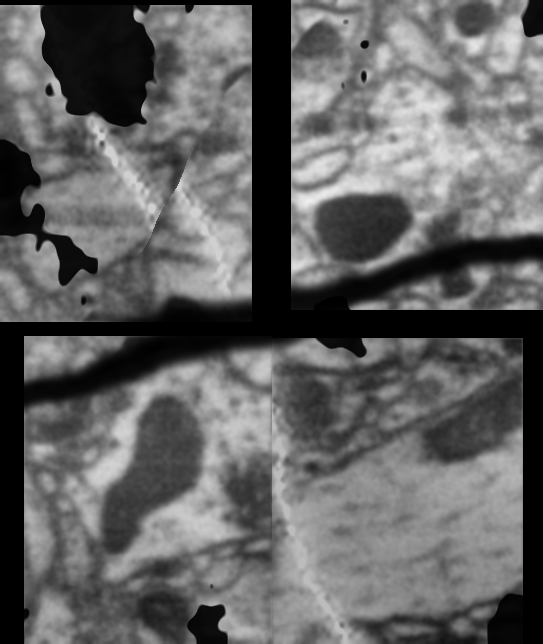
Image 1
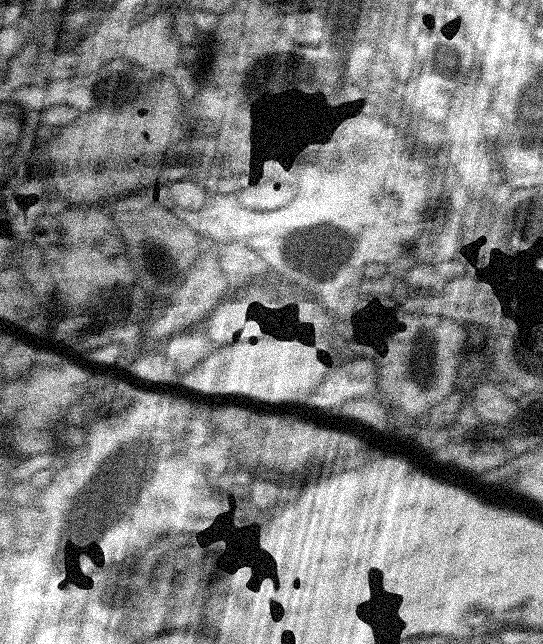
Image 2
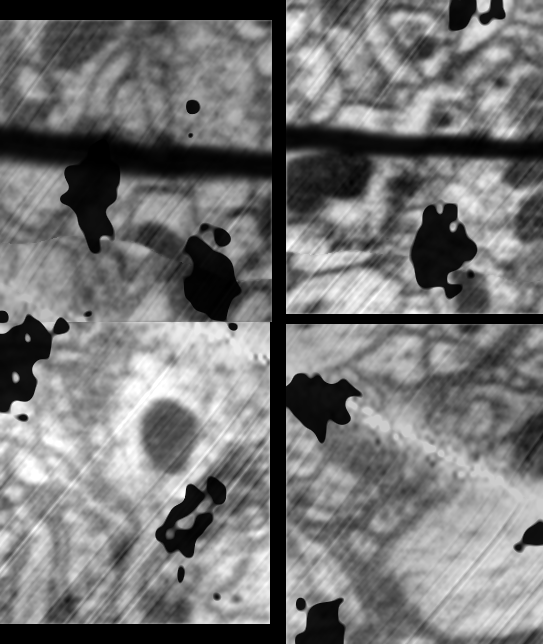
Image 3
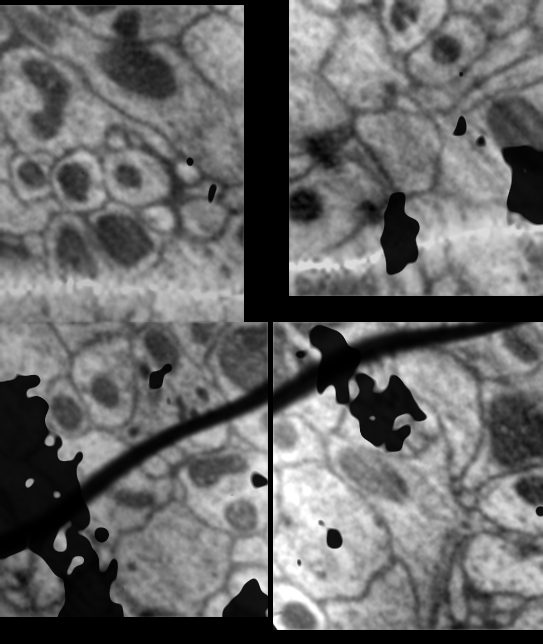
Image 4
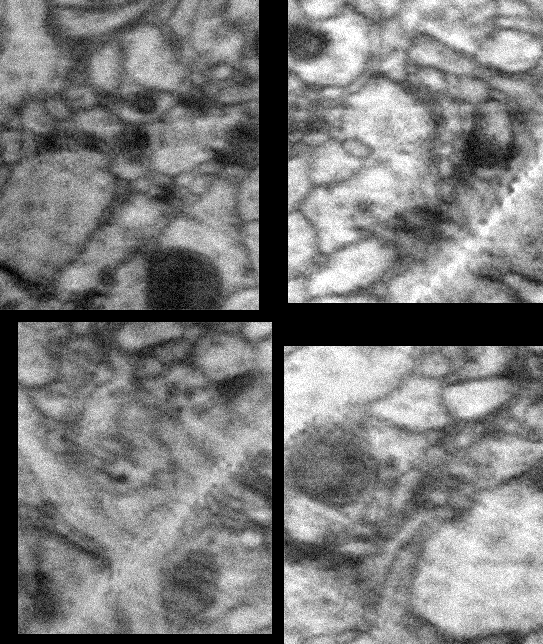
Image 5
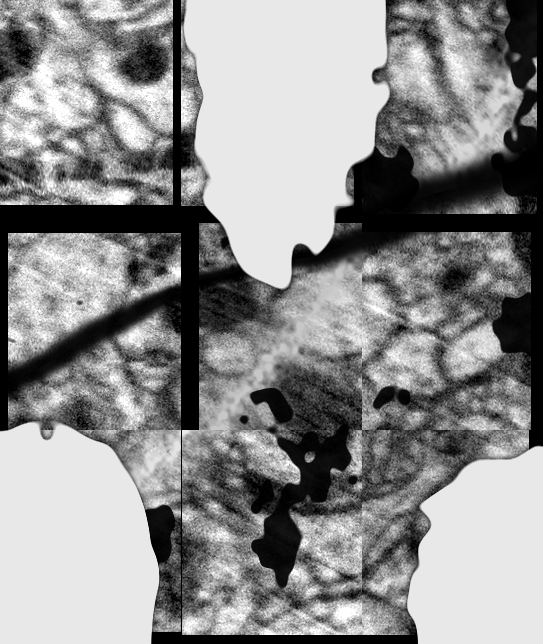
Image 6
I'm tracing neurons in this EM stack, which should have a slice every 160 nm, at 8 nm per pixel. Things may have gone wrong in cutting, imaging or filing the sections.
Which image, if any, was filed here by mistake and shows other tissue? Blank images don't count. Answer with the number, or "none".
4

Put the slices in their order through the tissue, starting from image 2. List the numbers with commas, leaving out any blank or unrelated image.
2, 1, 3, 5, 6

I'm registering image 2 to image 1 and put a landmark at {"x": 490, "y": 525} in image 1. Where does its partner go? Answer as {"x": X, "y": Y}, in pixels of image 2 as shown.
{"x": 519, "y": 528}

